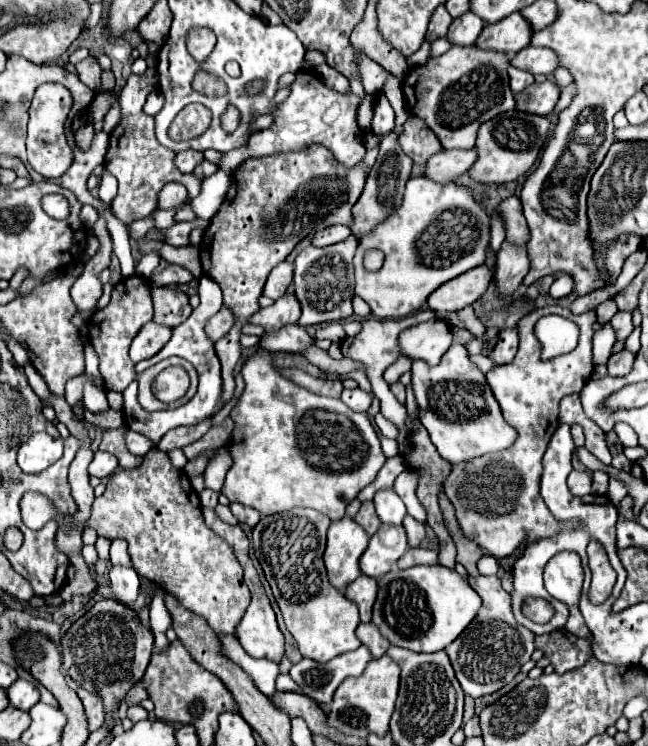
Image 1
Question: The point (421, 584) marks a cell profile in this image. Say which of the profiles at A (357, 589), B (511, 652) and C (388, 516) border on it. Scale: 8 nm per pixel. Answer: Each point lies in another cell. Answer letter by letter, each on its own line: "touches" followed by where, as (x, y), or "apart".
A: touches (374, 600)
B: touches (475, 615)
C: apart

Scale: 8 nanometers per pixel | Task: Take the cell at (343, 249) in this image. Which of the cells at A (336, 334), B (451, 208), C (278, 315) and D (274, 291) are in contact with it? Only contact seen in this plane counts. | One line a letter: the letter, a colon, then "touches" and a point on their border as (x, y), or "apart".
A: touches (330, 321)
B: touches (353, 267)
C: touches (300, 307)
D: touches (293, 271)

